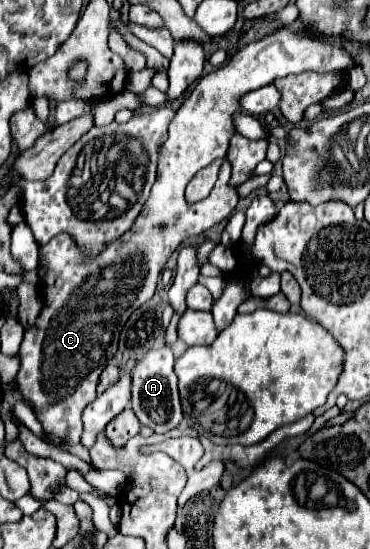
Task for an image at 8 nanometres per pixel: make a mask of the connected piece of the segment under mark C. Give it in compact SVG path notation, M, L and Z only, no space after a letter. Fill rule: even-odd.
M294 22L290 28L268 34L238 50L226 66L200 78L170 122L168 140L160 148L158 174L150 198L132 224L132 230L124 234L120 242L112 242L104 254L90 262L82 260L82 254L68 234L58 234L48 244L40 246L40 268L44 270L44 278L38 286L42 290L42 310L34 326L24 332L16 384L44 428L44 442L50 444L50 438L66 440L70 446L80 442L82 412L96 398L98 376L116 354L124 322L136 308L152 298L158 274L178 244L210 230L222 218L232 214L238 192L230 184L232 166L226 160L226 152L230 138L236 134L232 114L242 110L242 96L288 74L304 70L320 74L348 72L354 66L340 46L312 40L300 34L302 28L302 22ZM216 158L224 158L224 162L210 196L196 204L186 204L186 184L200 168Z

